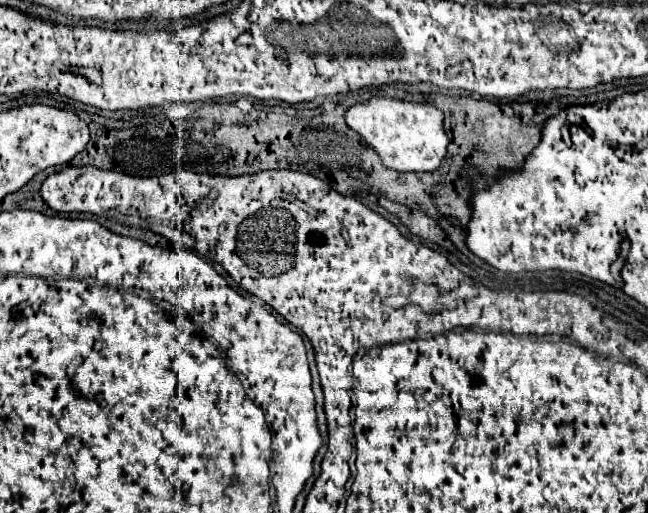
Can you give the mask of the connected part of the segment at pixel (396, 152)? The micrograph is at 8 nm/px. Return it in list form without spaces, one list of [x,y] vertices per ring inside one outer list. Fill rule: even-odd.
[[[372,97],[366,103],[348,107],[344,113],[344,121],[364,139],[364,145],[376,151],[382,165],[388,169],[434,171],[446,155],[448,135],[444,131],[444,113],[428,103]]]

